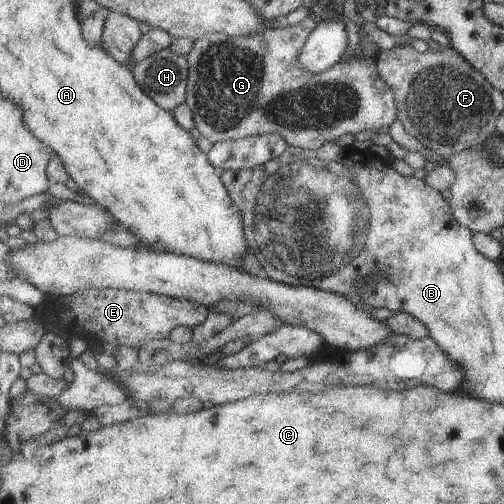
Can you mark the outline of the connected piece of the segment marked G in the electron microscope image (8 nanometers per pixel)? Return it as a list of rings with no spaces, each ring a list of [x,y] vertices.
[[[311,14],[304,18],[301,22],[294,25],[287,25],[284,28],[270,28],[263,32],[258,32],[247,36],[233,36],[227,33],[209,33],[195,41],[192,51],[186,55],[190,64],[190,75],[187,82],[187,94],[185,94],[185,102],[189,104],[189,108],[193,110],[193,120],[195,120],[195,128],[198,132],[209,139],[213,143],[221,141],[239,140],[248,136],[280,134],[285,140],[296,147],[304,149],[318,149],[327,143],[337,143],[338,139],[345,135],[354,135],[363,132],[363,130],[371,130],[376,132],[383,126],[389,126],[392,122],[398,119],[398,108],[396,105],[396,93],[393,87],[380,75],[378,71],[378,56],[381,49],[377,48],[368,56],[361,54],[361,46],[357,44],[355,56],[348,61],[341,61],[334,64],[331,68],[320,73],[310,73],[300,65],[300,52],[304,48],[309,35],[314,28],[319,26],[319,21]]]

